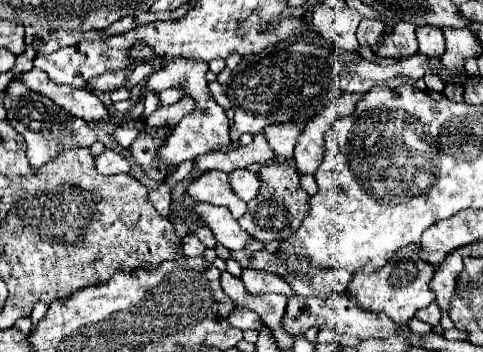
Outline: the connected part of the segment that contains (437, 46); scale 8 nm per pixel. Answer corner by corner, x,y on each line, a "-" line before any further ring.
417,27
417,41
419,51
427,55
441,55
445,51
445,39
439,27

